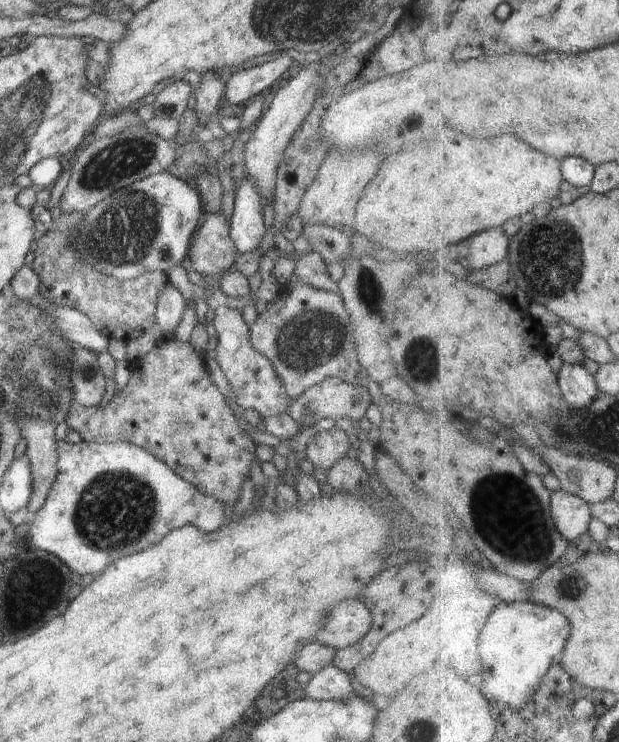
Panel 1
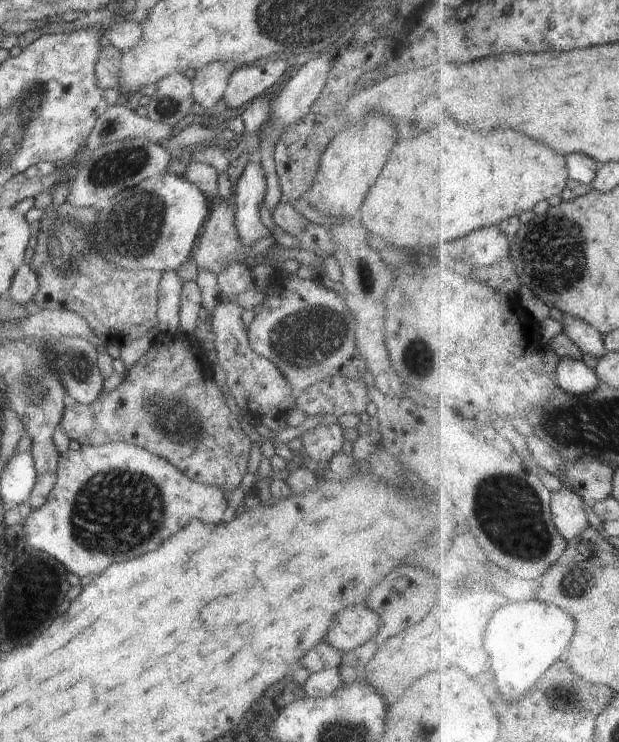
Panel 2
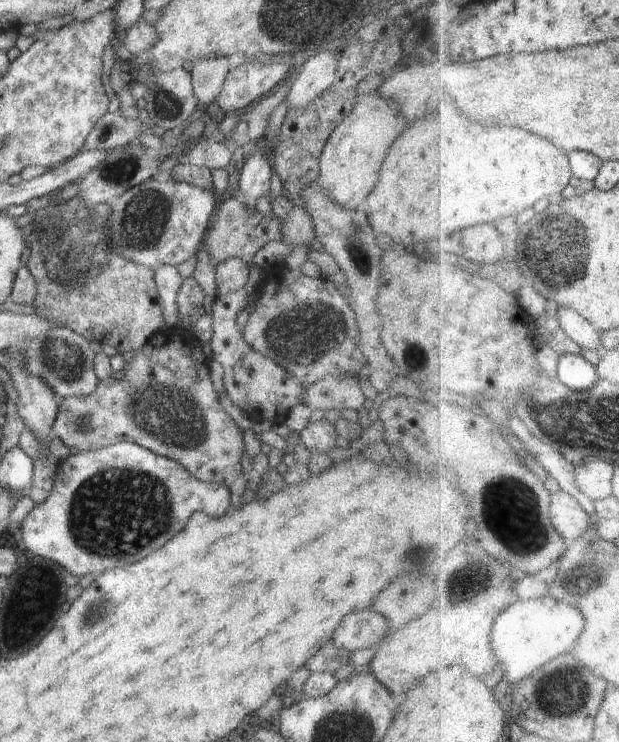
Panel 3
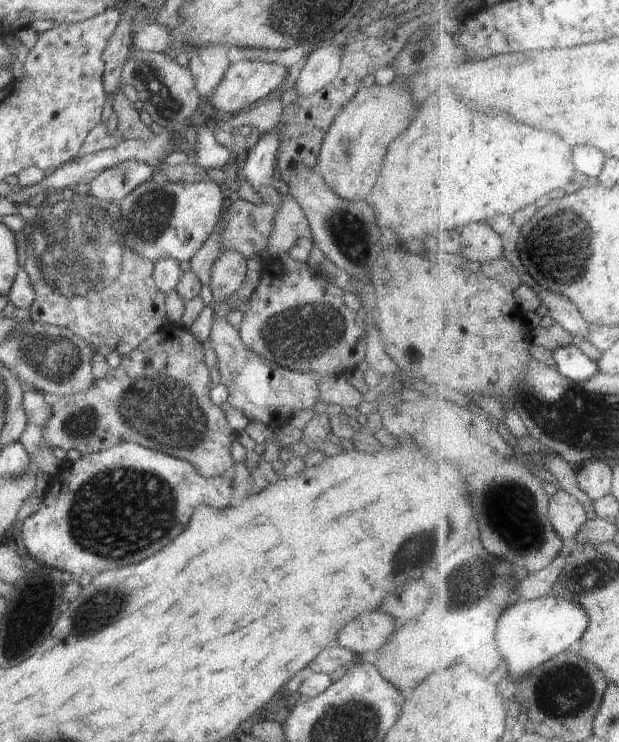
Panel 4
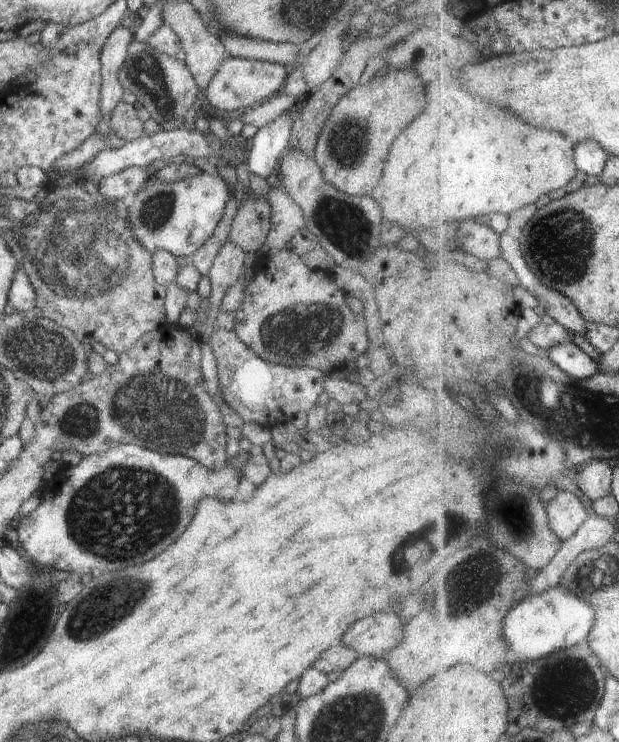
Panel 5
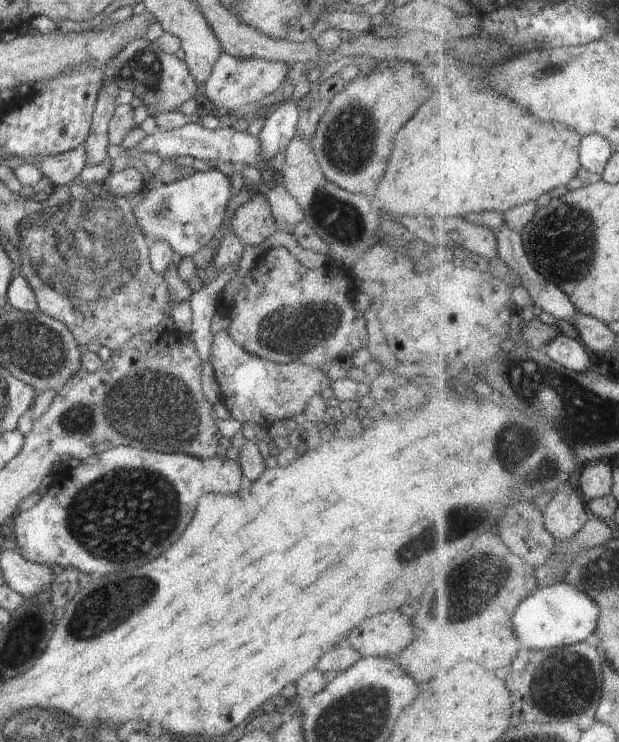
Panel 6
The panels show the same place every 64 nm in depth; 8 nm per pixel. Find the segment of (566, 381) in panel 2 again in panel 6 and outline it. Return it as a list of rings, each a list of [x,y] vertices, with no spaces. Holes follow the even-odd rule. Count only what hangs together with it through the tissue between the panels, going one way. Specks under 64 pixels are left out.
[[[560,331],[549,340],[547,348],[546,352],[566,370],[585,373],[591,368],[596,368],[590,364],[590,354],[586,350],[586,345],[580,342],[580,338],[572,338]]]

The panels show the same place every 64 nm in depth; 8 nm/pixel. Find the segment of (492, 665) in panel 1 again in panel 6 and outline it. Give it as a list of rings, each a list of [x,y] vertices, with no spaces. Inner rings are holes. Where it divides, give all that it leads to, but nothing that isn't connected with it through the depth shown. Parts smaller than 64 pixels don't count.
[[[564,580],[538,589],[526,602],[522,602],[514,616],[514,626],[526,648],[552,650],[588,640],[598,630],[600,614],[600,604],[592,596],[588,596],[578,585]]]

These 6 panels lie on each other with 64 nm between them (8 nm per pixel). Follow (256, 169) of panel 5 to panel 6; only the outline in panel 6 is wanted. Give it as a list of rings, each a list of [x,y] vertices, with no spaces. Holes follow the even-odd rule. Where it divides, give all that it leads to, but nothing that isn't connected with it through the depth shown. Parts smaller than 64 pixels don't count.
[[[288,99],[273,107],[264,119],[264,128],[256,138],[260,141],[263,160],[256,168],[262,172],[268,170],[267,160],[275,154],[284,152],[297,132],[299,119],[297,101]]]

